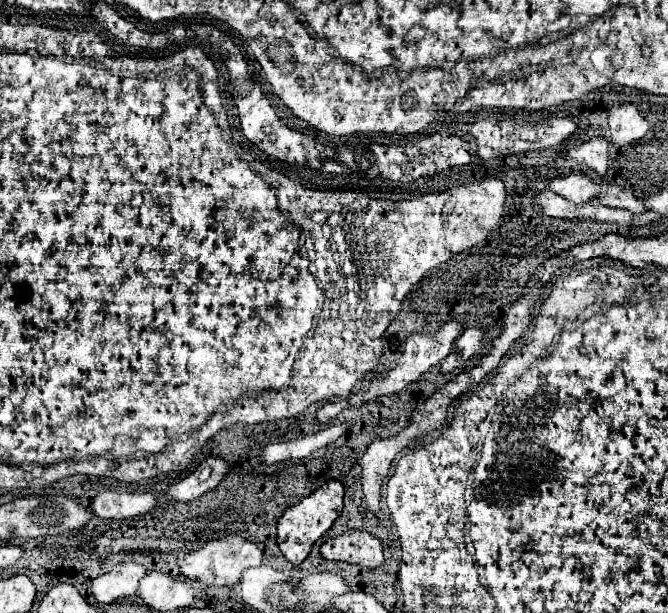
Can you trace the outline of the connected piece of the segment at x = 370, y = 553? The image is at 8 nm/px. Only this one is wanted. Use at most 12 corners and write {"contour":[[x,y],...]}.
{"contour":[[347,530],[321,544],[325,560],[383,564],[379,538]]}

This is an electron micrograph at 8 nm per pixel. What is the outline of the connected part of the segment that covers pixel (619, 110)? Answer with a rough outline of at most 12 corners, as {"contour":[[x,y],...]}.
{"contour":[[635,104],[609,108],[611,142],[625,146],[649,132]]}

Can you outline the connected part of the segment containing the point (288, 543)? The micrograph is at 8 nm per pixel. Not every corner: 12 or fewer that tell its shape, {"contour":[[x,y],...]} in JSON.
{"contour":[[329,480],[277,520],[277,544],[301,564],[341,514]]}

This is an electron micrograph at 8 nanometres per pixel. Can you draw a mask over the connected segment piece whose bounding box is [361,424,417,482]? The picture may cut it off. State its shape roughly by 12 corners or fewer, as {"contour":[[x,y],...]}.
{"contour":[[411,424],[375,440],[361,458],[363,482],[387,474],[393,458],[415,438]]}

